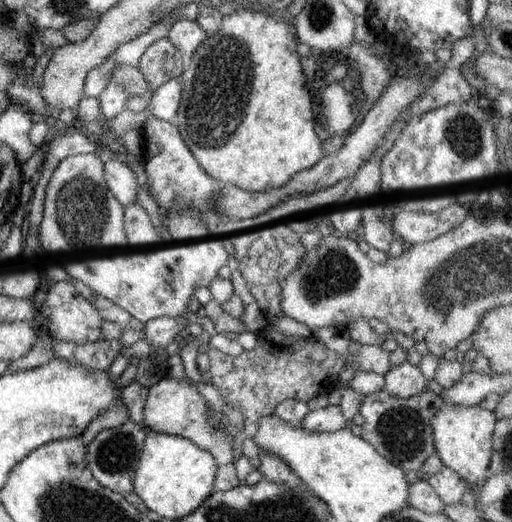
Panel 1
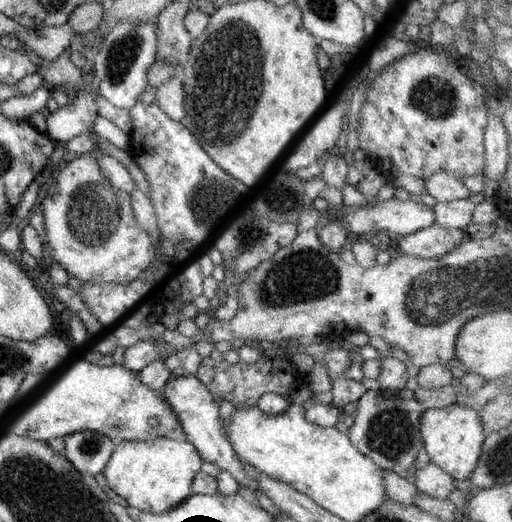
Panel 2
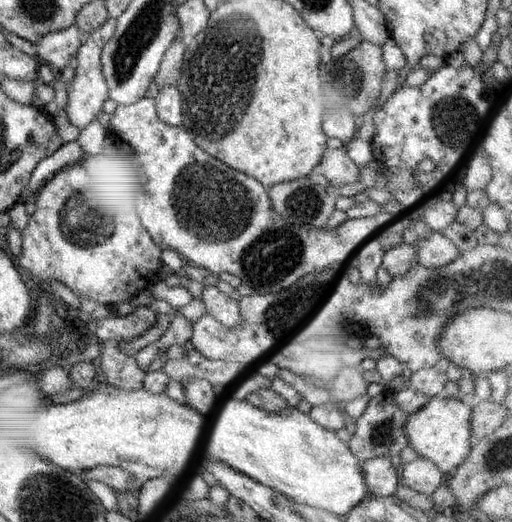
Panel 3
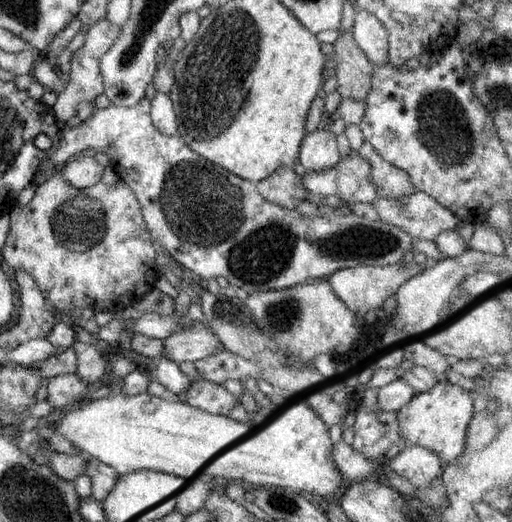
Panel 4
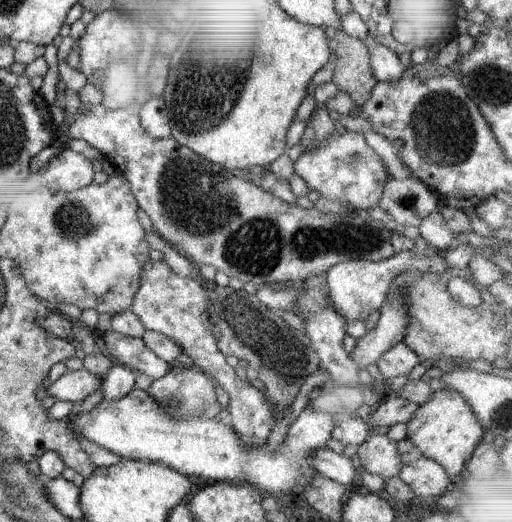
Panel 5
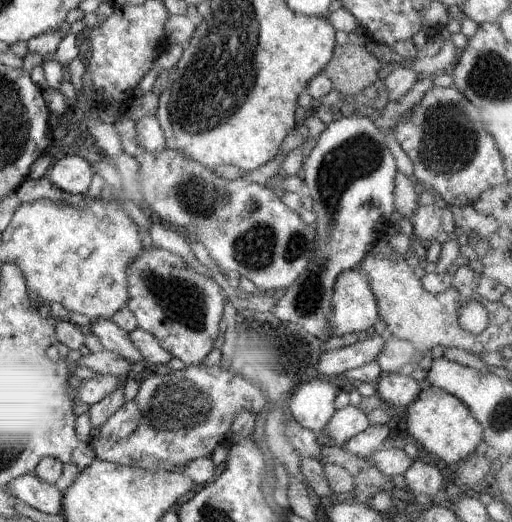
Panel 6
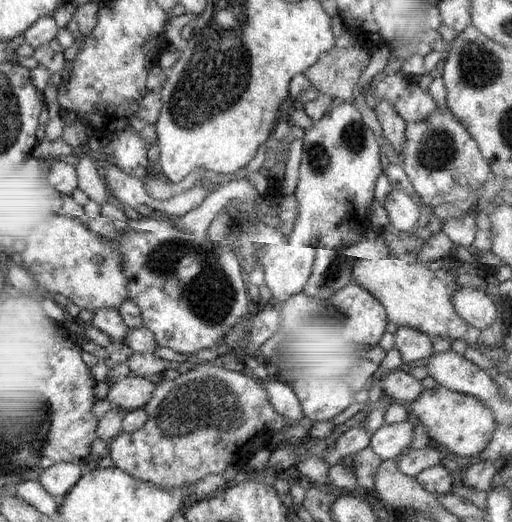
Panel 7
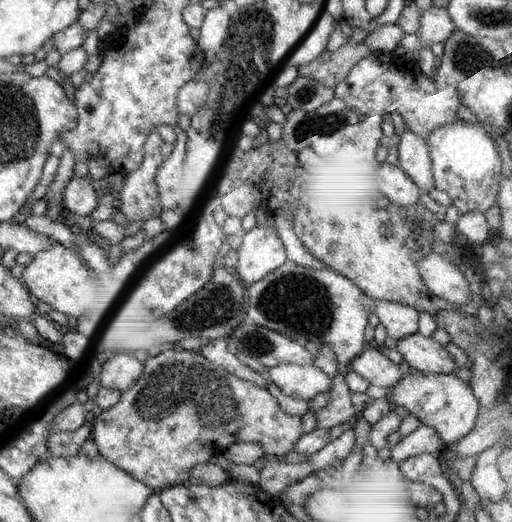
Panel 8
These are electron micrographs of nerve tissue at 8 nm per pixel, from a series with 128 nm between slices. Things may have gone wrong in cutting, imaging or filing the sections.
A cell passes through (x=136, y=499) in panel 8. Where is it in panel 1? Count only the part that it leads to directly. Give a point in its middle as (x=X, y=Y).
(x=175, y=478)

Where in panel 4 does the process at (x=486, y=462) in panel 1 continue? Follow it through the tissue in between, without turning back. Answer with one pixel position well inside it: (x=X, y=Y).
(x=438, y=419)

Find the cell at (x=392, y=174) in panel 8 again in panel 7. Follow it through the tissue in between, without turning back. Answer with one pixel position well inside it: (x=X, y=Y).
(x=403, y=210)

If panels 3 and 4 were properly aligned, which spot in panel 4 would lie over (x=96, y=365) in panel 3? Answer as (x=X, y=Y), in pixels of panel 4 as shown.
(x=90, y=365)

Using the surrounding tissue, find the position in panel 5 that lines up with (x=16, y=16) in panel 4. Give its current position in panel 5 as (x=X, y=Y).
(x=13, y=12)

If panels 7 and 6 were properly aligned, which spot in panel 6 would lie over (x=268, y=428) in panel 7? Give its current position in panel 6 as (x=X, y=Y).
(x=254, y=427)

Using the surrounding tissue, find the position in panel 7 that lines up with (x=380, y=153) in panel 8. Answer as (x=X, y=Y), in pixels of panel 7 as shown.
(x=370, y=168)

